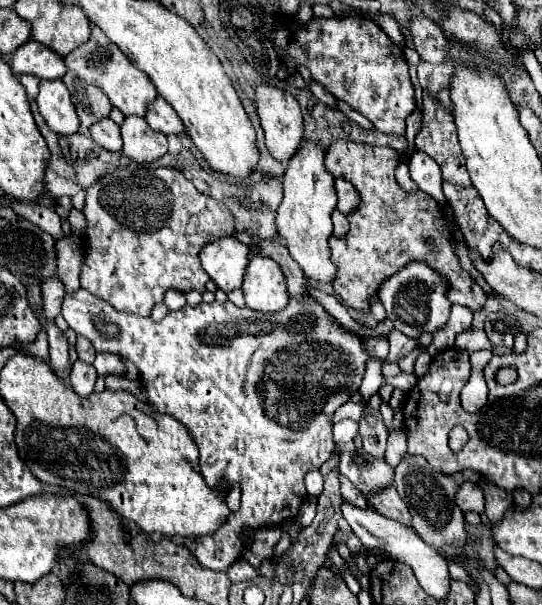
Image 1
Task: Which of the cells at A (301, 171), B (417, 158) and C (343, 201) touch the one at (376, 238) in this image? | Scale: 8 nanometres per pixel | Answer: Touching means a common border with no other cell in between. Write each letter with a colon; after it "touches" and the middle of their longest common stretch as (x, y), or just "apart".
A: touches (332, 260)
B: touches (431, 196)
C: touches (354, 189)

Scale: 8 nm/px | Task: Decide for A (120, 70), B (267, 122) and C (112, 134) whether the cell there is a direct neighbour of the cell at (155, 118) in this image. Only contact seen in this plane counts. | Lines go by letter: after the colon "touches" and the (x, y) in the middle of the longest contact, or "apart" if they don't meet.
A: touches (149, 104)
B: apart
C: apart

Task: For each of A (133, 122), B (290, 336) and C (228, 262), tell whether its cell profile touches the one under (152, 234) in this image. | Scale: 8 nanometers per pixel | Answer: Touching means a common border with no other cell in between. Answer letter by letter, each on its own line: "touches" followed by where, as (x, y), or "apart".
A: touches (143, 163)
B: touches (111, 305)
C: touches (202, 248)

